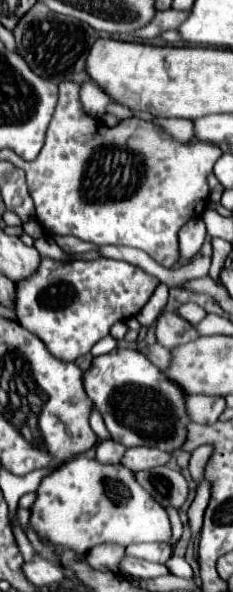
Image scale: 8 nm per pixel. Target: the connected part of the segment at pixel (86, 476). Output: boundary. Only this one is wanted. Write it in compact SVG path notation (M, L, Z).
M85 455L73 457L71 461L63 463L57 471L43 477L37 489L37 501L31 507L31 525L39 537L49 535L53 543L73 547L73 551L81 551L83 555L89 551L89 547L95 547L99 543L119 543L127 547L129 543L151 543L151 541L167 543L171 537L167 511L139 485L133 471L129 471L125 465L99 463L97 459L89 459Z

